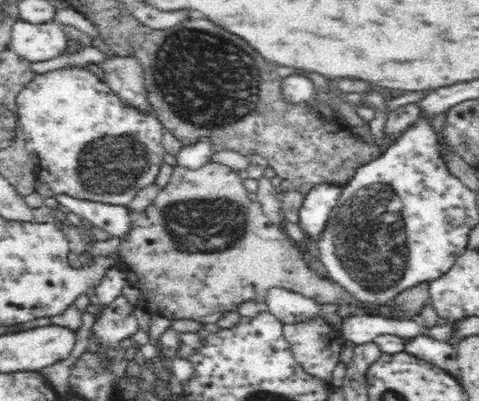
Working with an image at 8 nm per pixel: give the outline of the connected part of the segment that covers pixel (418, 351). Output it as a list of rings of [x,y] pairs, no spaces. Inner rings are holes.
[[[415,336],[403,339],[404,351],[419,359],[425,359],[449,373],[459,373],[457,367],[456,349],[443,341],[433,339],[429,336]]]

